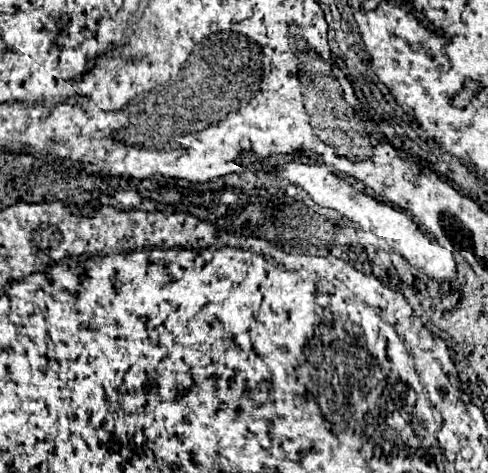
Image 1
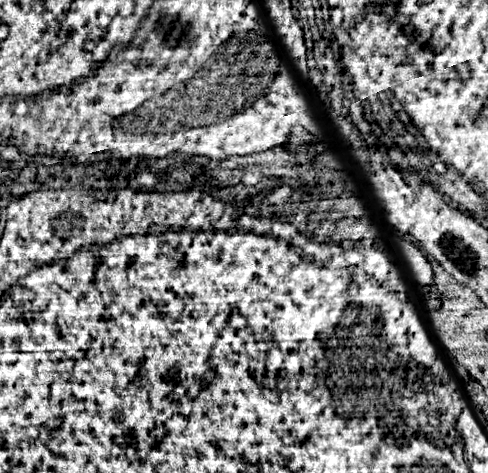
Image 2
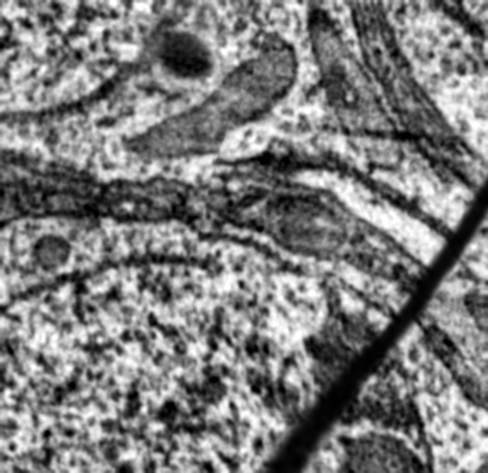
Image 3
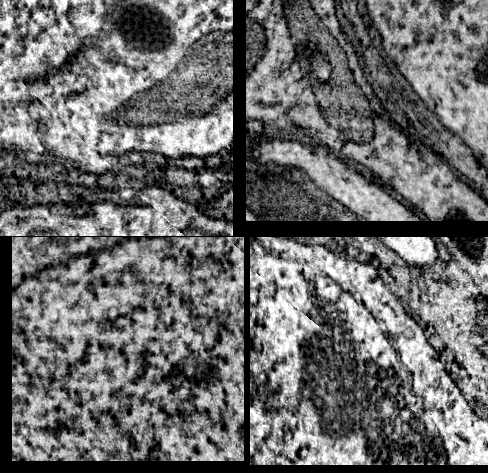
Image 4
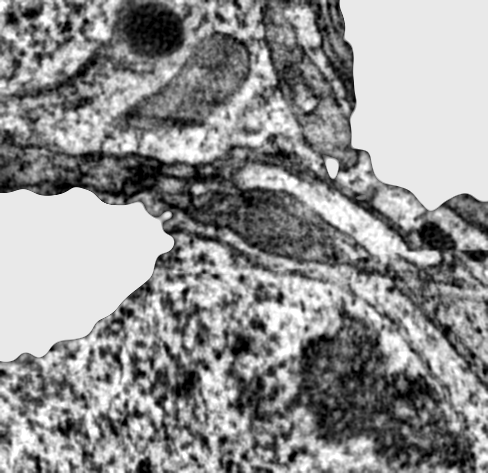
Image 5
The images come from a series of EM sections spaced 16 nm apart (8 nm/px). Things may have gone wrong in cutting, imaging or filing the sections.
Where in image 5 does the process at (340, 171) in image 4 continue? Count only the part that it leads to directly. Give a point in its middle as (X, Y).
(371, 233)

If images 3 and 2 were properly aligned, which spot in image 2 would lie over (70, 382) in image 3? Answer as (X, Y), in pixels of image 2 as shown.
(84, 351)

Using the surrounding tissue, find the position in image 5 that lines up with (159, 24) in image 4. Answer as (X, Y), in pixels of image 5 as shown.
(167, 24)

